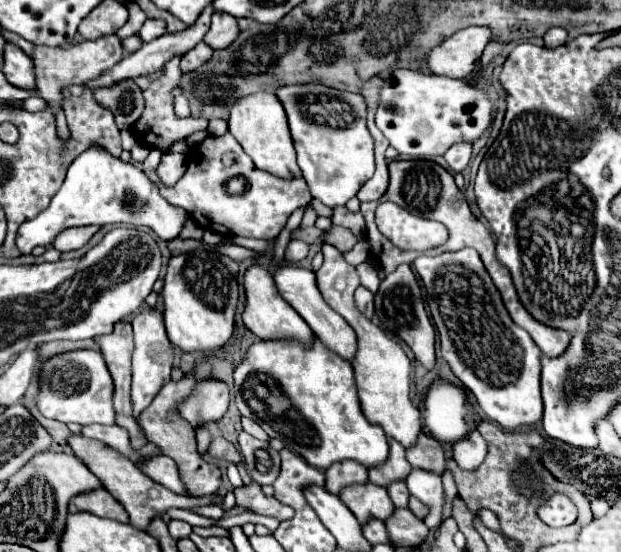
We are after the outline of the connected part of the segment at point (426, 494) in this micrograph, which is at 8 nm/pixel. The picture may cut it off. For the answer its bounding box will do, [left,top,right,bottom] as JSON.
[406,469,444,529]

